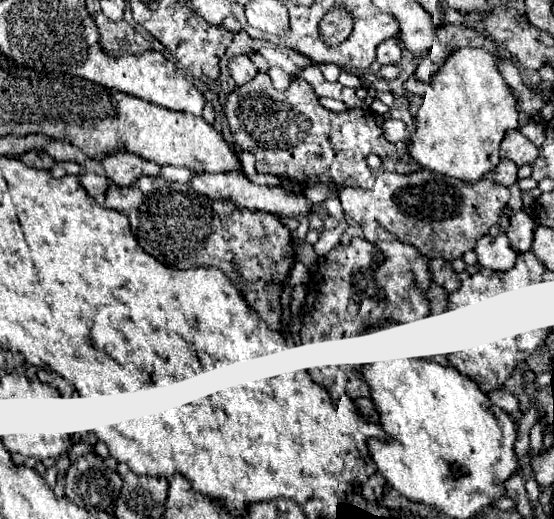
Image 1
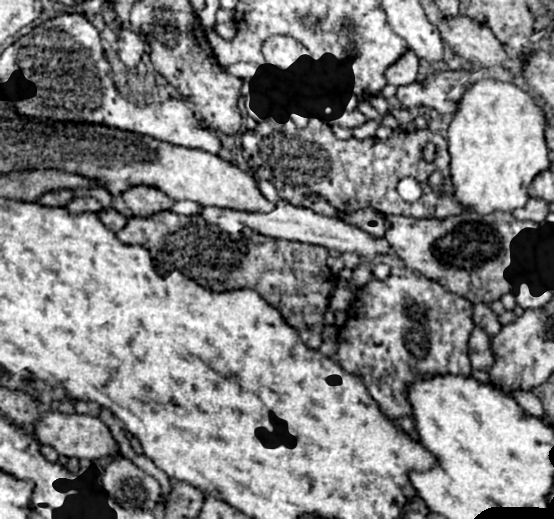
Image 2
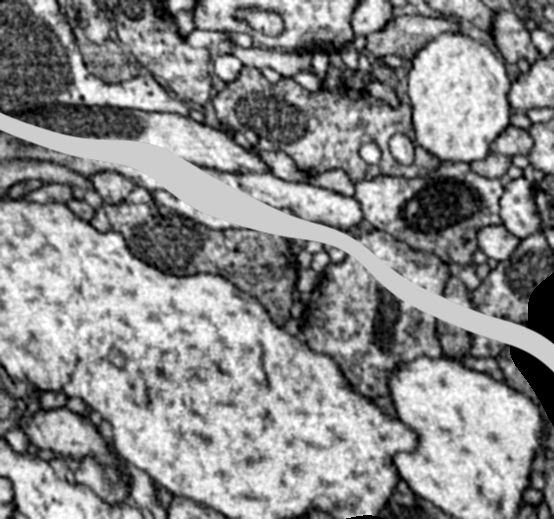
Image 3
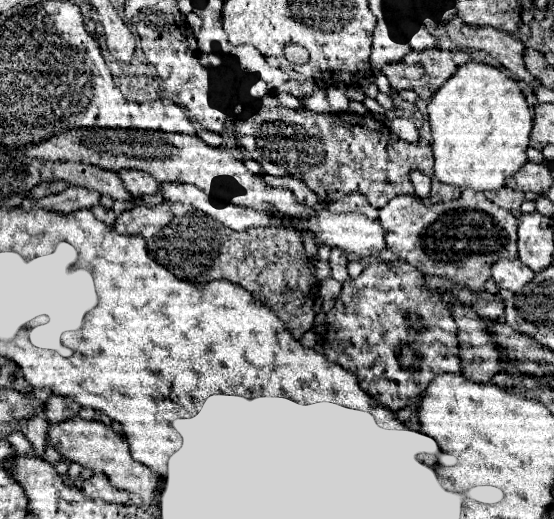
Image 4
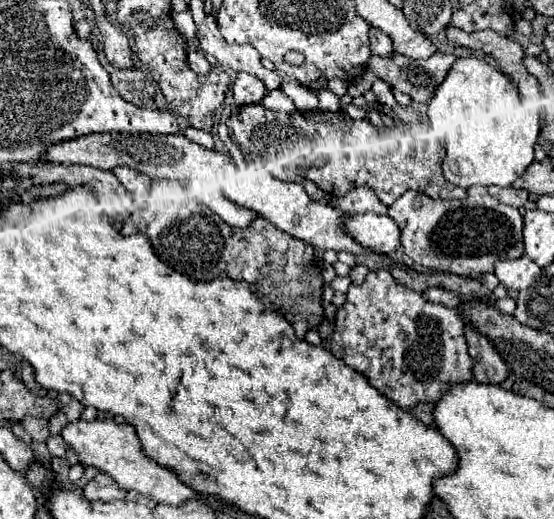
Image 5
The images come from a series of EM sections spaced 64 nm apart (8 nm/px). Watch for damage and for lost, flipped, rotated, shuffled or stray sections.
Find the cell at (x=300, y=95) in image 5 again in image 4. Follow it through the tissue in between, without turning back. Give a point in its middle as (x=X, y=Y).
(x=317, y=100)

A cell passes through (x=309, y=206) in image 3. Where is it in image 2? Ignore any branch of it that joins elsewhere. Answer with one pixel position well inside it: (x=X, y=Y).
(x=286, y=222)

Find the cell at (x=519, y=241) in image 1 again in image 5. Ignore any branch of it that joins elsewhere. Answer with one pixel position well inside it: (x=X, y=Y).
(x=542, y=231)

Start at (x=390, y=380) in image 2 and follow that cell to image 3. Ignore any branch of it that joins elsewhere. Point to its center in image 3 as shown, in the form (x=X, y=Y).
(x=372, y=314)

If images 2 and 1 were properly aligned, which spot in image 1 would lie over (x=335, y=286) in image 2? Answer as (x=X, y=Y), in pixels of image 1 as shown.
(x=297, y=259)

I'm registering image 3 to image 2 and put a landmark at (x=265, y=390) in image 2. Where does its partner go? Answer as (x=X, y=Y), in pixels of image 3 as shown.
(x=235, y=374)

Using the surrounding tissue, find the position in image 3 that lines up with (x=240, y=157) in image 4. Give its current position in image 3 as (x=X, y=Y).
(x=224, y=129)

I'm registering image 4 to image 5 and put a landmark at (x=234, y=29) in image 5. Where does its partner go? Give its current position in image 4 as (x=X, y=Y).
(x=240, y=28)

